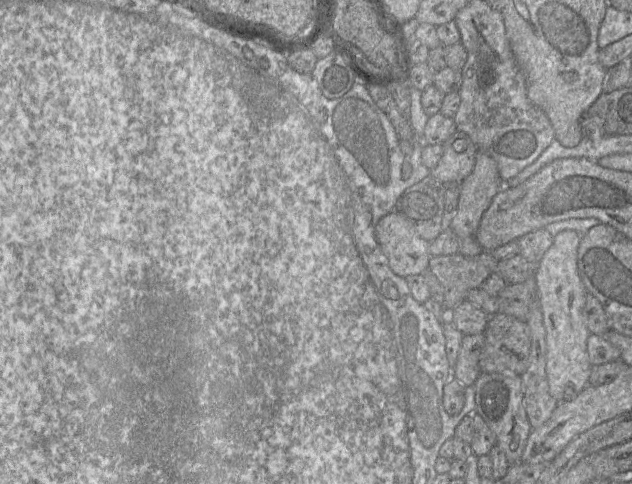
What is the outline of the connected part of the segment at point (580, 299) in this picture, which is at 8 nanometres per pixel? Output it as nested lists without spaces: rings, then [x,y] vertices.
[[[563,230],[554,236],[550,248],[536,265],[534,279],[546,331],[546,374],[551,396],[558,402],[570,401],[589,385],[592,364],[587,353],[590,335],[585,321],[586,288],[577,266],[582,235]]]

